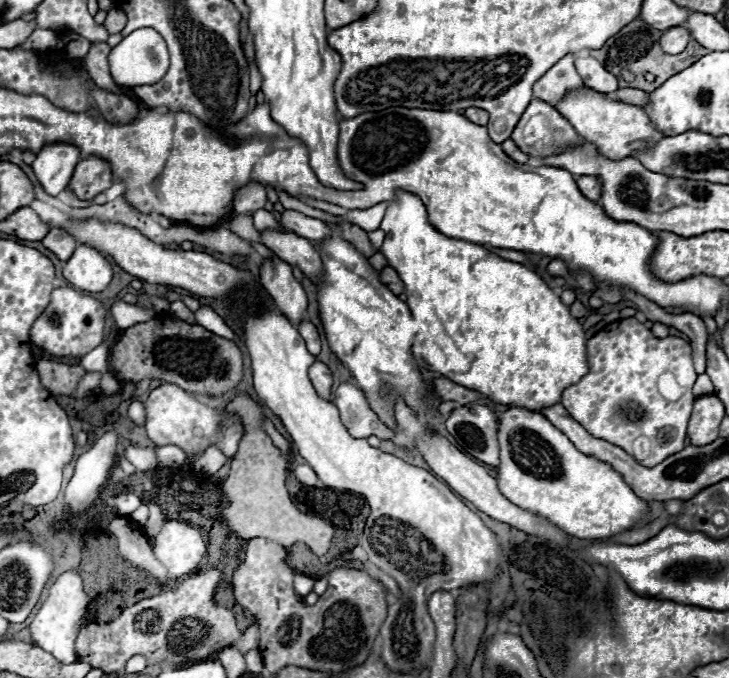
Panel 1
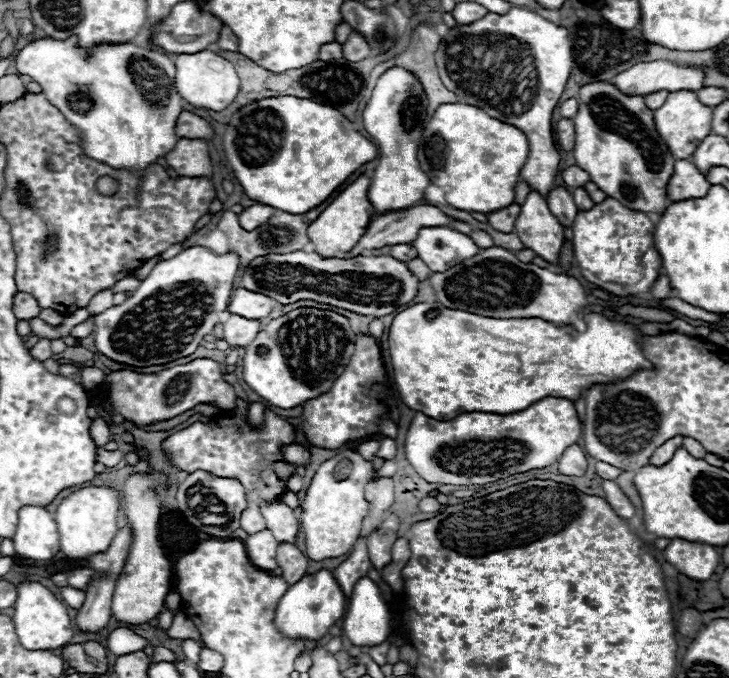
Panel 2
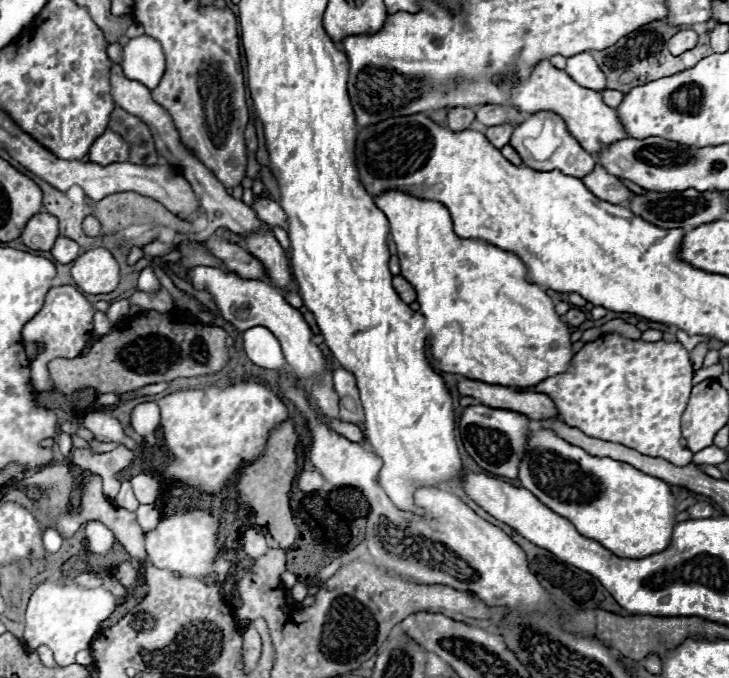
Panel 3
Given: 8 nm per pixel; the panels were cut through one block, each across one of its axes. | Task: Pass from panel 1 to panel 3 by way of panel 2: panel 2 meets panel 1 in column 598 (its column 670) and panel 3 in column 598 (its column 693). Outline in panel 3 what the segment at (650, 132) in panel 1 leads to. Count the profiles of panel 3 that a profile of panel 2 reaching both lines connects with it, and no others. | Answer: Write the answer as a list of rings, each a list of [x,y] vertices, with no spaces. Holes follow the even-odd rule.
[[[548,60],[540,62],[532,70],[532,74],[526,82],[512,88],[512,102],[524,114],[534,114],[538,110],[552,110],[552,112],[560,114],[564,118],[570,134],[590,154],[606,150],[610,146],[610,142],[618,142],[618,138],[630,138],[620,122],[616,108],[606,106],[600,92],[578,86],[564,70],[554,68]]]

